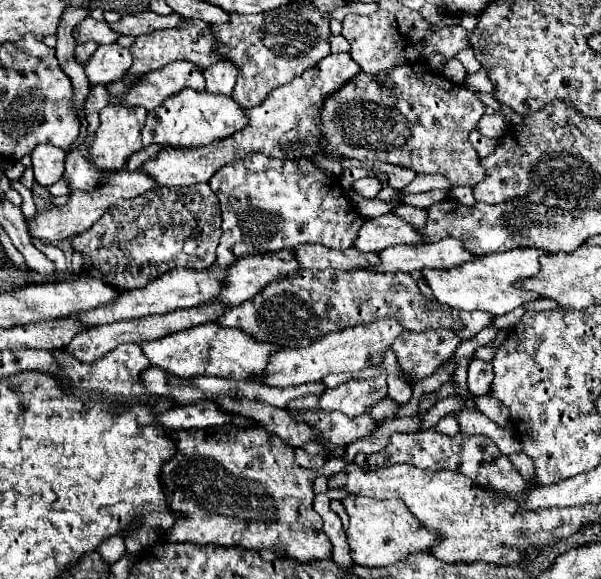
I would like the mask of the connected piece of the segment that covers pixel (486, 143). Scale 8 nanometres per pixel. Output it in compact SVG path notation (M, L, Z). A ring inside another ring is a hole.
M472 130L472 132L470 132L470 142L472 142L472 146L476 148L476 152L478 152L480 158L492 154L492 150L494 150L494 146L496 146L496 140L494 140L494 138L482 136L478 130Z

